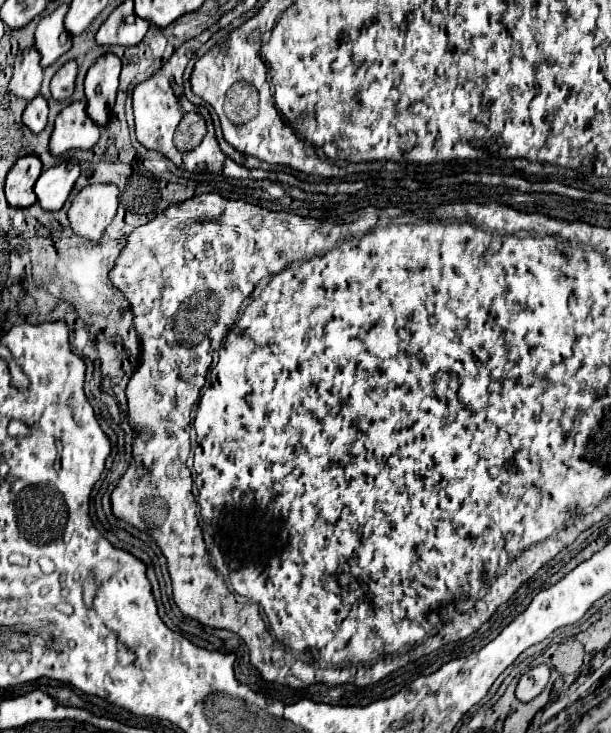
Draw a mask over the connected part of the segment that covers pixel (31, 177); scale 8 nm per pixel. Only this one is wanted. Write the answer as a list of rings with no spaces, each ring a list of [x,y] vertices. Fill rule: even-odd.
[[[37,155],[17,159],[5,179],[5,195],[11,207],[31,207],[37,201],[33,185],[41,175],[41,161]]]

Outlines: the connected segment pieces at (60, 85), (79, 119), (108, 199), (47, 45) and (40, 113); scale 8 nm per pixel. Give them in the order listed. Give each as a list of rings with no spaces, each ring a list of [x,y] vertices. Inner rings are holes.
[[[67,61],[51,79],[51,93],[55,101],[65,101],[71,97],[73,87],[75,87],[75,77],[77,77],[77,63]]]
[[[69,103],[55,119],[51,153],[61,155],[69,149],[91,149],[99,141],[99,127],[87,115],[87,103]]]
[[[93,183],[81,189],[67,213],[73,233],[98,242],[116,215],[120,194],[115,185],[101,183]]]
[[[63,3],[51,15],[43,17],[35,31],[35,47],[41,53],[41,67],[49,67],[55,63],[63,53],[71,49],[71,35],[63,27],[63,19],[69,5]]]
[[[37,95],[25,107],[25,111],[23,111],[23,123],[33,133],[41,133],[45,129],[45,125],[47,125],[47,101],[41,95]]]

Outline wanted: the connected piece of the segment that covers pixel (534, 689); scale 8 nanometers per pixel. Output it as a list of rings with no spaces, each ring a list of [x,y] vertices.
[[[539,665],[539,667],[533,667],[531,671],[527,671],[519,683],[517,683],[517,689],[515,689],[515,697],[521,701],[521,703],[529,703],[533,701],[547,685],[549,681],[549,667],[547,665]]]

